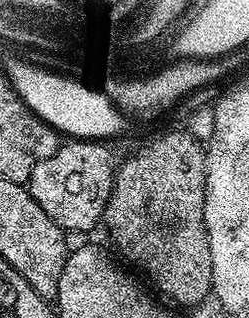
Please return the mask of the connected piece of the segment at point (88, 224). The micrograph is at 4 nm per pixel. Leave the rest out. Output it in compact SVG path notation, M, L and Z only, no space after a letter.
M75 138L63 142L52 157L44 157L44 161L32 169L28 184L32 197L65 232L90 233L94 231L94 226L102 223L116 172L116 163L110 160L110 151L106 146L102 141Z

